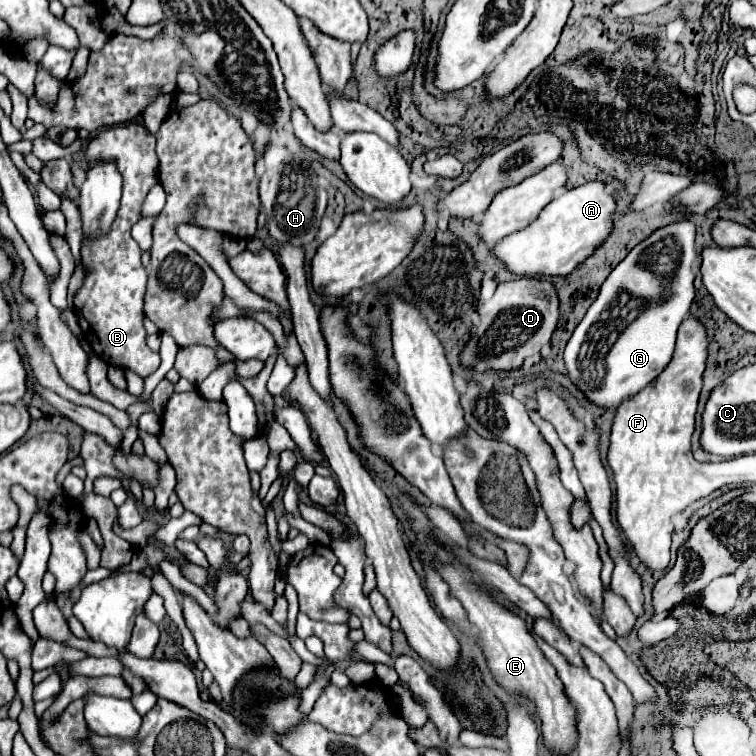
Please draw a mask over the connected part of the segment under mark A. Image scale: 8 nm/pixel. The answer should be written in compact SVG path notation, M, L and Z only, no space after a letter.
M589 181L555 197L529 227L501 239L493 247L493 253L511 269L511 273L517 275L567 275L573 273L575 267L579 267L587 257L595 253L595 249L599 249L609 239L609 235L613 233L615 215L615 191L607 191L605 183L601 181Z

